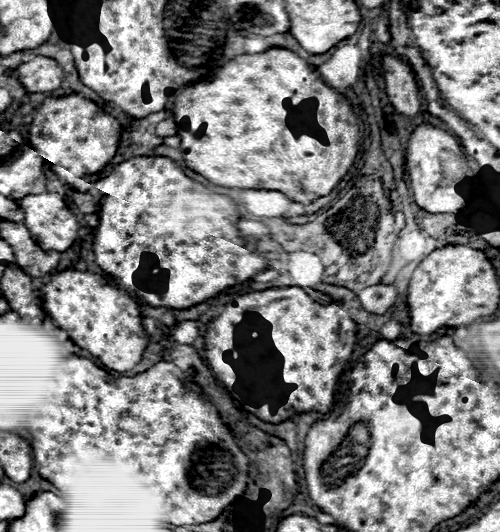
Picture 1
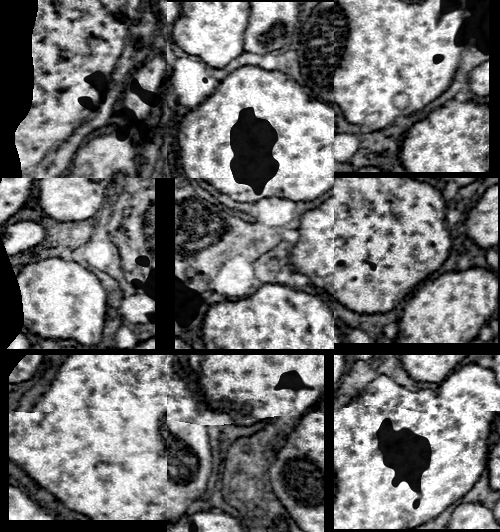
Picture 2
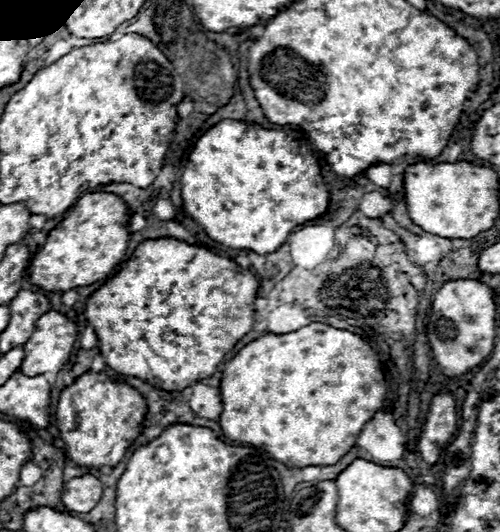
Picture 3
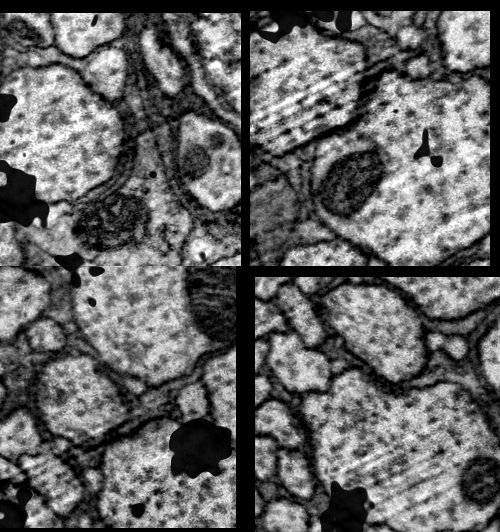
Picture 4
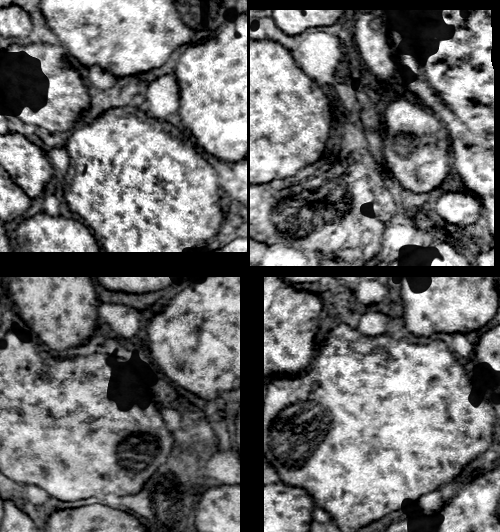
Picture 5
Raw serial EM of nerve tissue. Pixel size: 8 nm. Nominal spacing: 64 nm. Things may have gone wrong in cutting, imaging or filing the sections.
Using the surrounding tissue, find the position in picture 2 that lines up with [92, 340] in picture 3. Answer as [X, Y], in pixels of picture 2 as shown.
[452, 215]

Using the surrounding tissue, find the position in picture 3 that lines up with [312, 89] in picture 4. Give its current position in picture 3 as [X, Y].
[271, 175]

